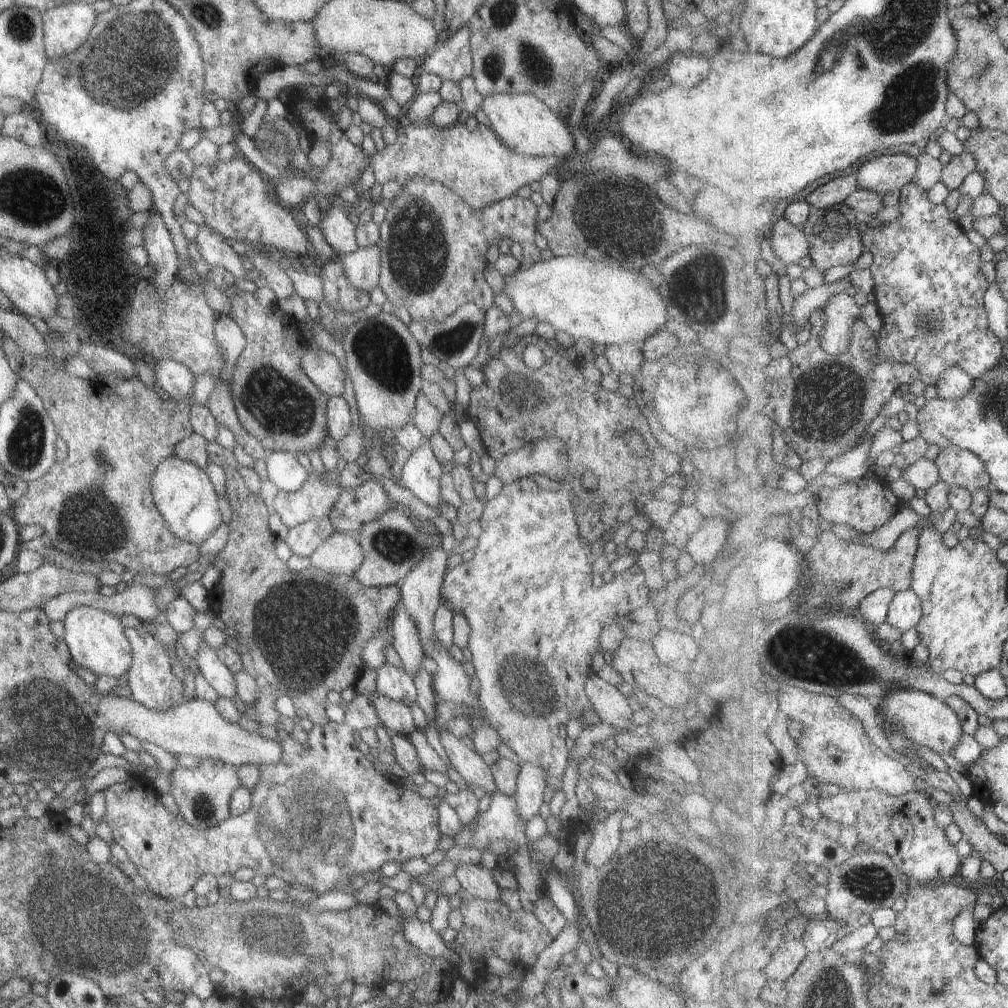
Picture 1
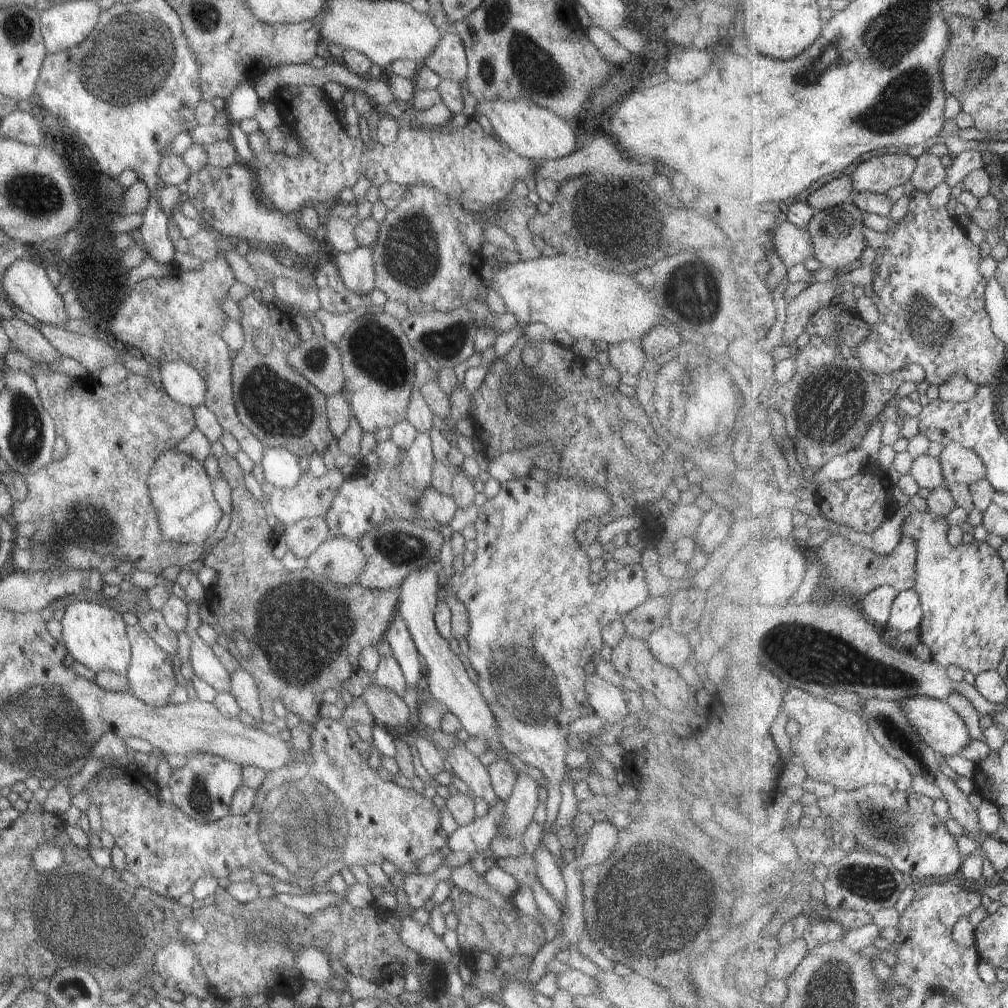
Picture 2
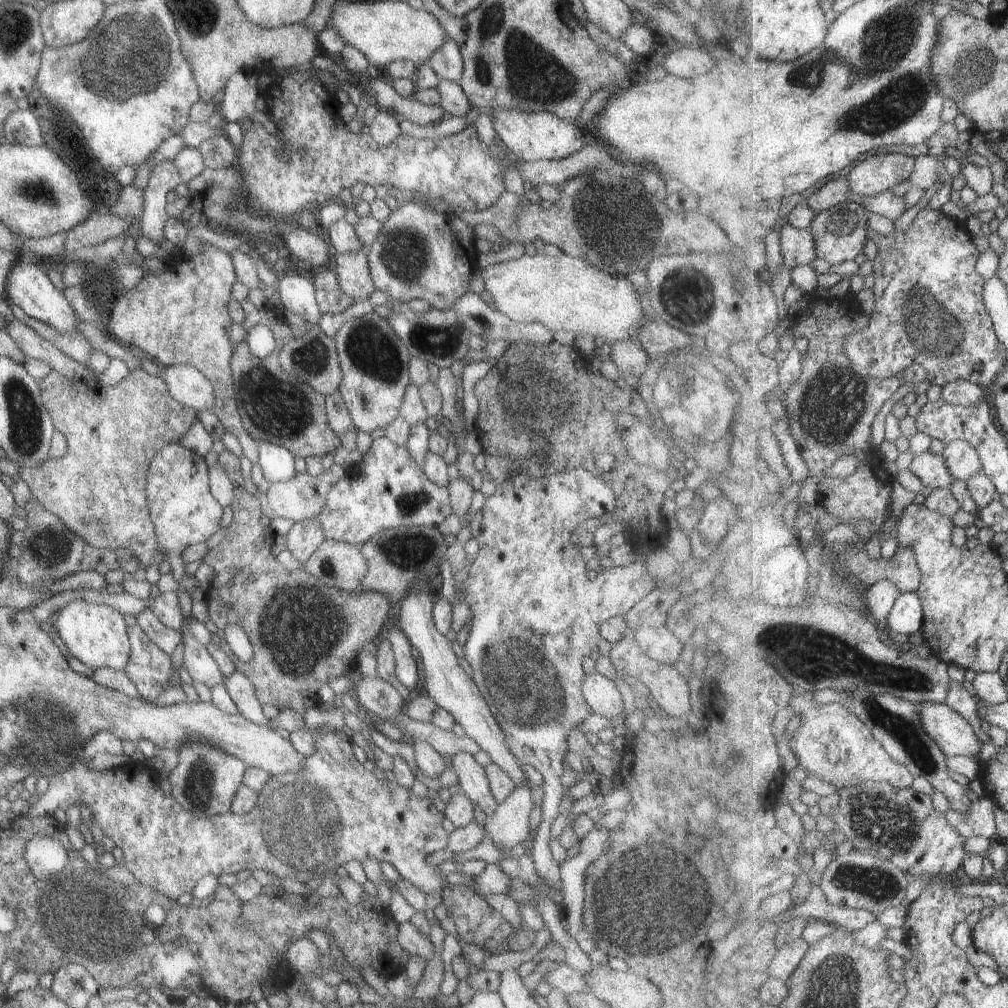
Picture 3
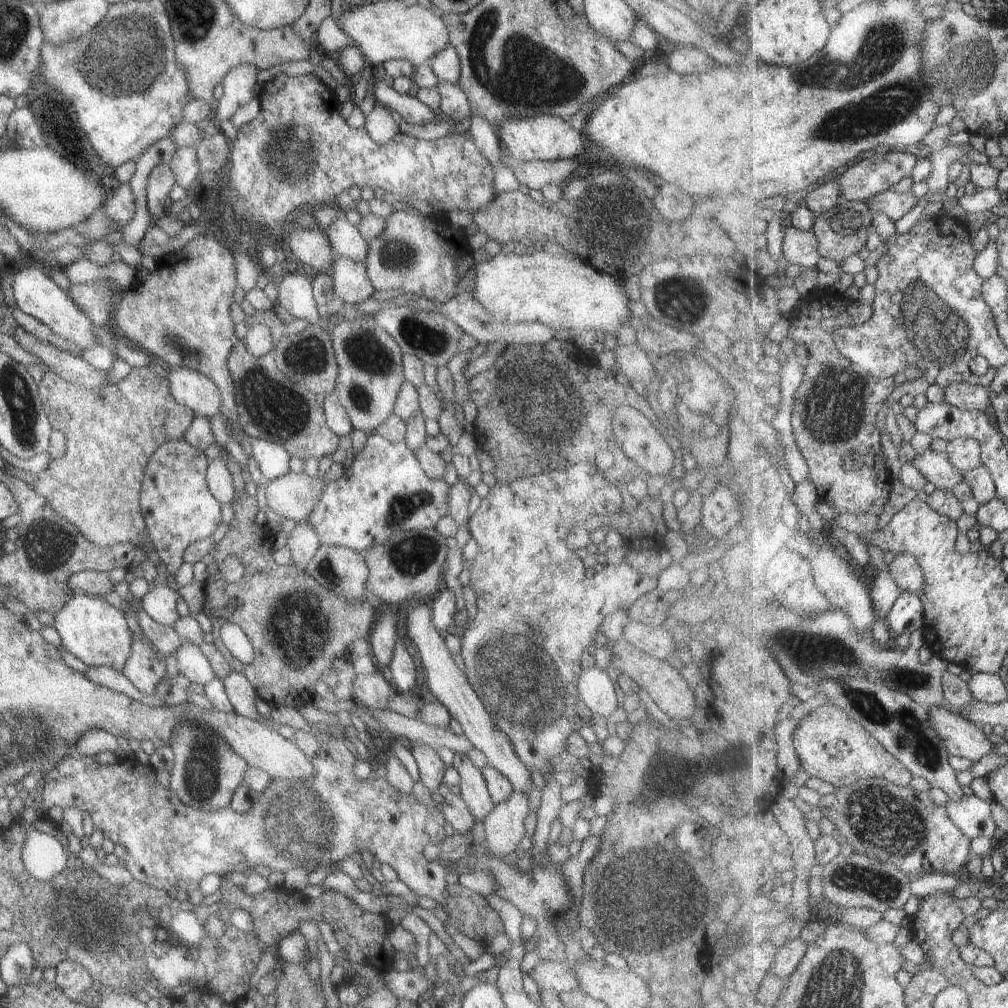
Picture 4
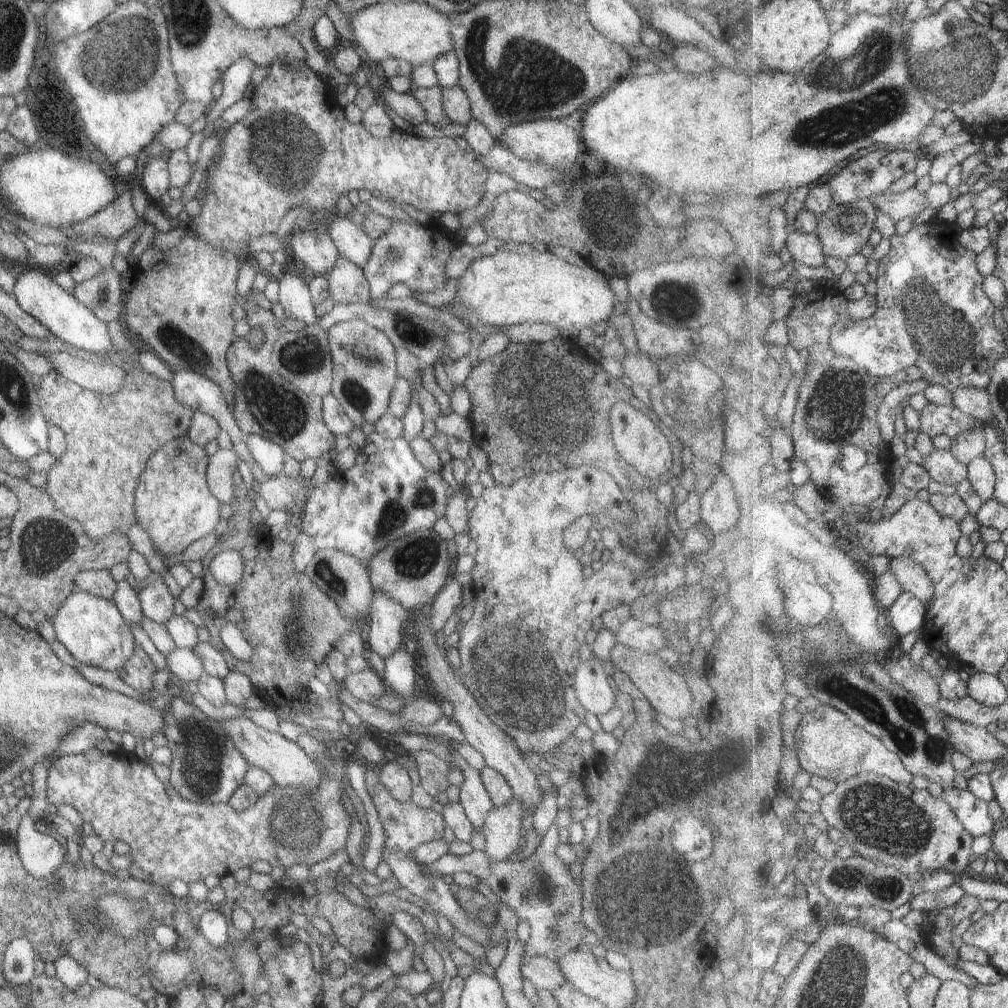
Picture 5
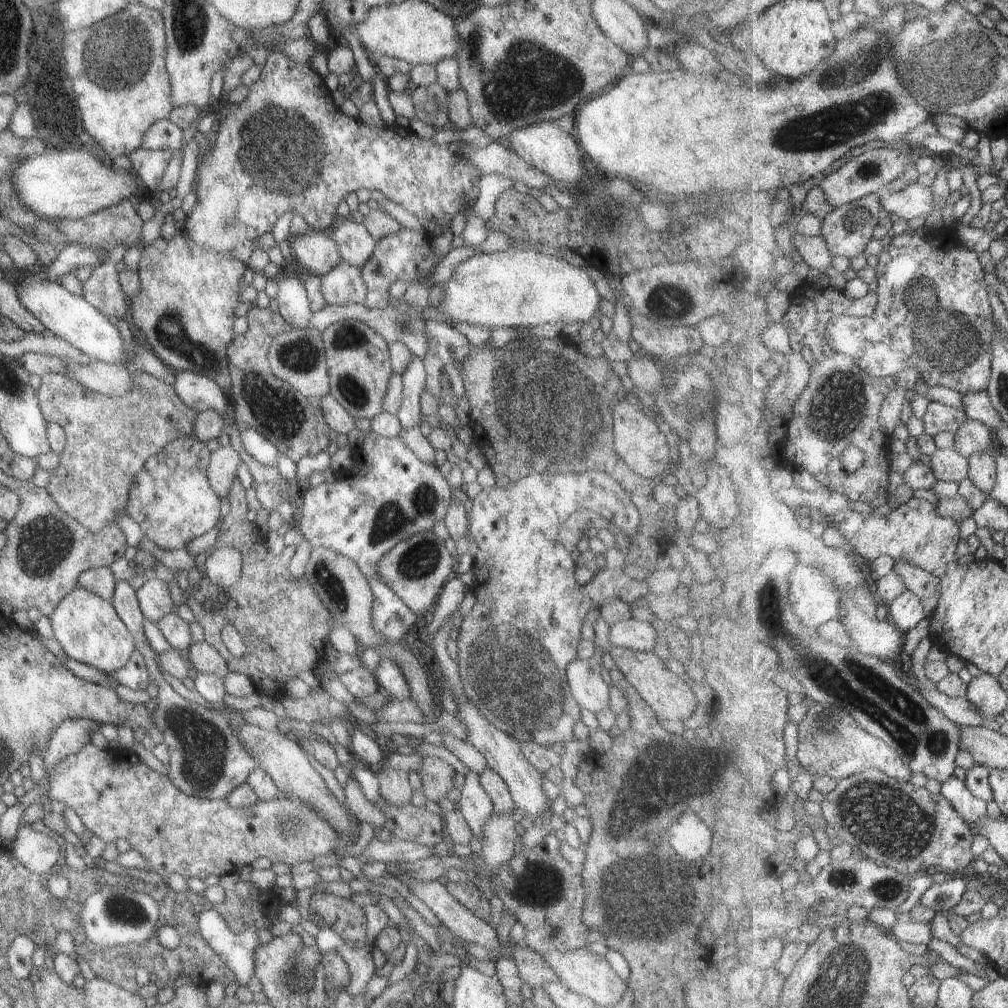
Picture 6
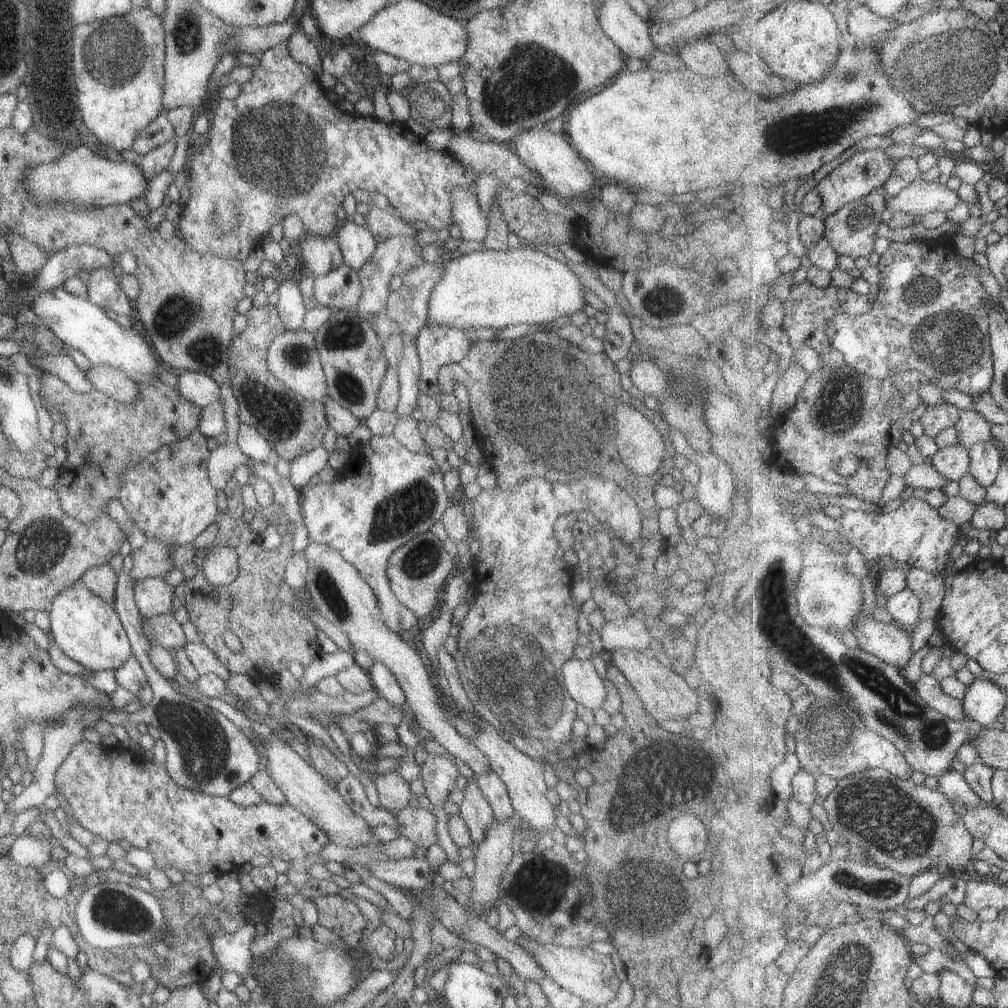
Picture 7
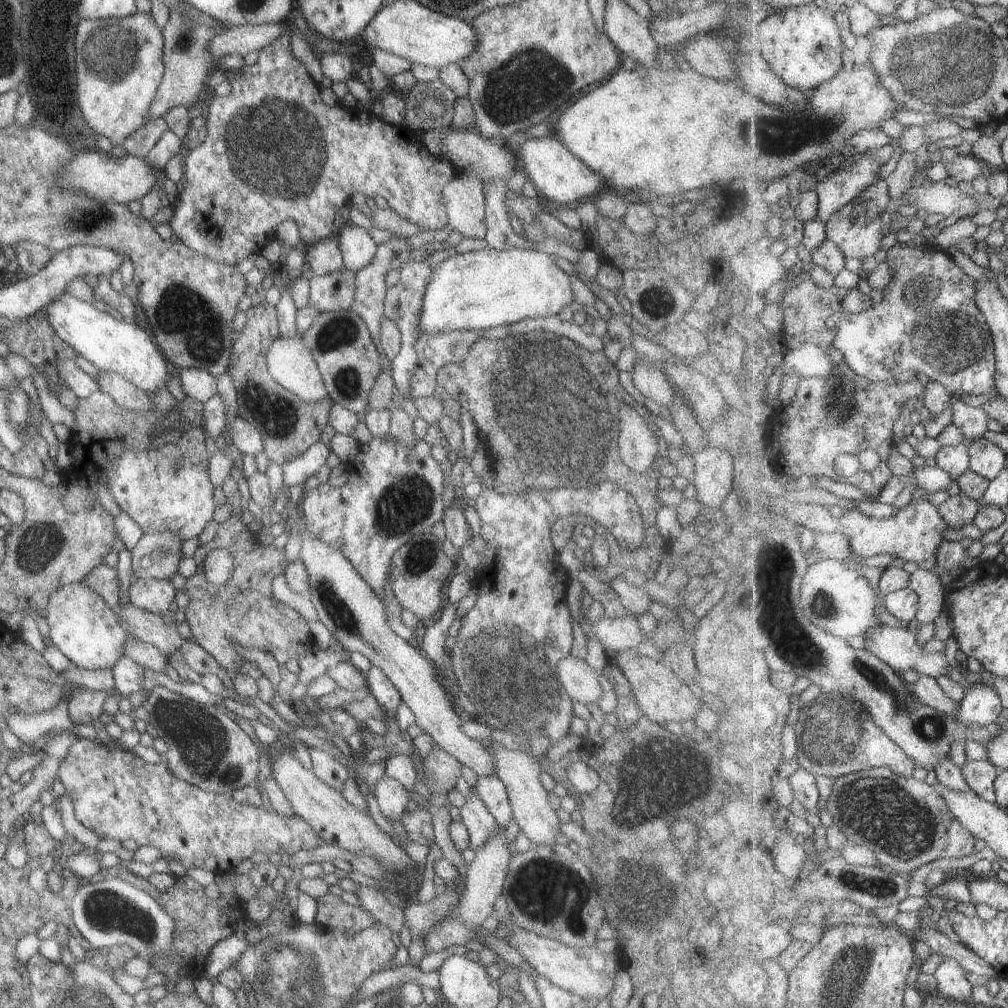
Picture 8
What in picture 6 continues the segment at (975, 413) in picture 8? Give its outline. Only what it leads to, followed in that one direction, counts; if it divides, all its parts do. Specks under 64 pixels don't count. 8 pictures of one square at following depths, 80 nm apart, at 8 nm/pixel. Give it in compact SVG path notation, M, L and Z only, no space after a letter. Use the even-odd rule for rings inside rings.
M968 419L955 433L953 448L969 459L975 453L986 451L995 443L992 429L981 421Z

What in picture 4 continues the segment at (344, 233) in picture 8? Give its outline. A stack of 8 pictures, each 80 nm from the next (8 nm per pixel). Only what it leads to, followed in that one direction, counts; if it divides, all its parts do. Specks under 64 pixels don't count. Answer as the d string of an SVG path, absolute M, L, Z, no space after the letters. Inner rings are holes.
M342 214L325 229L330 249L334 257L347 257L363 261L367 243L356 229Z

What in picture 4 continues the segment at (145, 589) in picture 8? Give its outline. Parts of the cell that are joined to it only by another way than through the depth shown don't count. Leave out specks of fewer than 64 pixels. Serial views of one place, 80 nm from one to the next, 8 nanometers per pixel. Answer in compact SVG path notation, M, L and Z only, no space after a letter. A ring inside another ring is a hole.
M155 582L155 588L151 588L139 600L139 608L143 609L160 625L172 626L180 617L175 610L177 597L177 591L174 591L167 585Z

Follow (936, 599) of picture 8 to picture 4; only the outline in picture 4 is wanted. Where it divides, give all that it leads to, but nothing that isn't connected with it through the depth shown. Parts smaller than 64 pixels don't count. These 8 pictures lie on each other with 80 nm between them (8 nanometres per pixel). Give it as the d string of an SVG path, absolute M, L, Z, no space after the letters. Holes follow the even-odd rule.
M899 553L895 560L888 566L888 571L893 575L899 588L905 592L915 594L924 593L927 585L927 572L922 568L918 558L911 553Z

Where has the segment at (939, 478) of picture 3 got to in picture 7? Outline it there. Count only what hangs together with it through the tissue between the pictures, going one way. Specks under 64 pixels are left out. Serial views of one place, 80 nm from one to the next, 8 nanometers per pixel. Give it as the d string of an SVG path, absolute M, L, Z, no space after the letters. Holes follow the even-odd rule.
M957 444L940 448L931 463L947 480L959 482L970 473L970 462L970 451Z

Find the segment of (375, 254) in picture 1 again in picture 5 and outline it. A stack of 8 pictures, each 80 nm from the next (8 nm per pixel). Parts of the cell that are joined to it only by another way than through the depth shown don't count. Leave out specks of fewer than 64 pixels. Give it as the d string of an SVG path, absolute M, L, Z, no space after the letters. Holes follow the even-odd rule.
M337 257L326 275L329 296L336 303L368 303L370 292L362 267Z

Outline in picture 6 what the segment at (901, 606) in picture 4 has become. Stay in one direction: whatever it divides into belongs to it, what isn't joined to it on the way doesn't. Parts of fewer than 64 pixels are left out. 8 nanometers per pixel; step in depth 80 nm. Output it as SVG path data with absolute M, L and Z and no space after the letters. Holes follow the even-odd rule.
M909 590L898 596L887 606L887 620L905 634L927 617L919 597Z

